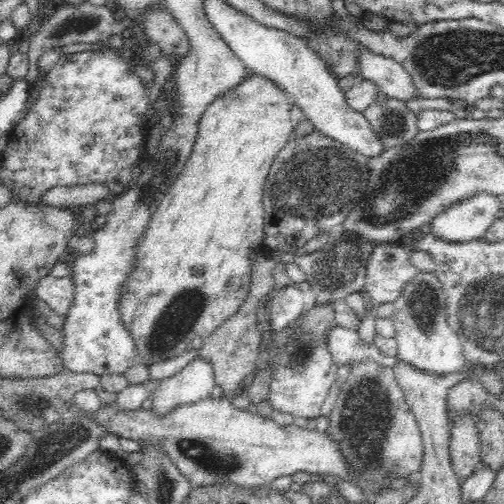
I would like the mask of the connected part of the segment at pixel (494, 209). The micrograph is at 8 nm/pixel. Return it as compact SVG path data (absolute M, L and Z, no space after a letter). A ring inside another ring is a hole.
M484 191L452 204L431 222L431 233L451 243L479 239L502 215L503 204L496 195Z

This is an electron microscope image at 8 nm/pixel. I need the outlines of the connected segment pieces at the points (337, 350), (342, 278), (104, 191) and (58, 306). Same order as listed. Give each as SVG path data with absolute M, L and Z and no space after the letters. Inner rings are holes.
M338 324L328 330L326 343L335 364L339 367L343 364L352 366L362 360L373 360L382 366L392 368L398 360L398 357L382 355L375 344L362 341L358 331L348 330Z
M339 228L332 232L322 232L298 248L294 252L295 262L305 272L307 282L316 293L315 302L324 304L344 300L348 294L361 291L365 285L368 258L376 244L347 234Z
M92 182L84 185L60 185L49 188L41 196L41 203L54 207L79 208L82 205L93 205L105 198L110 198L107 185Z
M46 275L37 280L35 294L56 314L65 317L74 298L74 283L70 276L57 278Z

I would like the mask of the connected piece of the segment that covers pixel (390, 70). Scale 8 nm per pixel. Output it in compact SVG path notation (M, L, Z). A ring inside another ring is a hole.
M366 48L359 52L357 58L360 77L374 82L379 91L391 100L409 101L421 97L415 90L412 78L393 58L373 53Z

